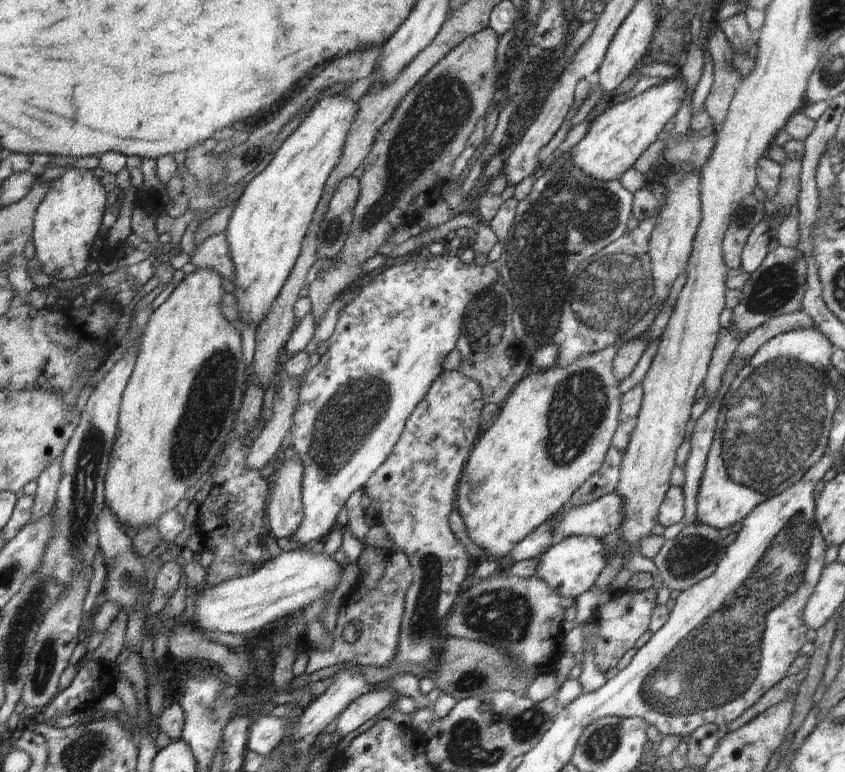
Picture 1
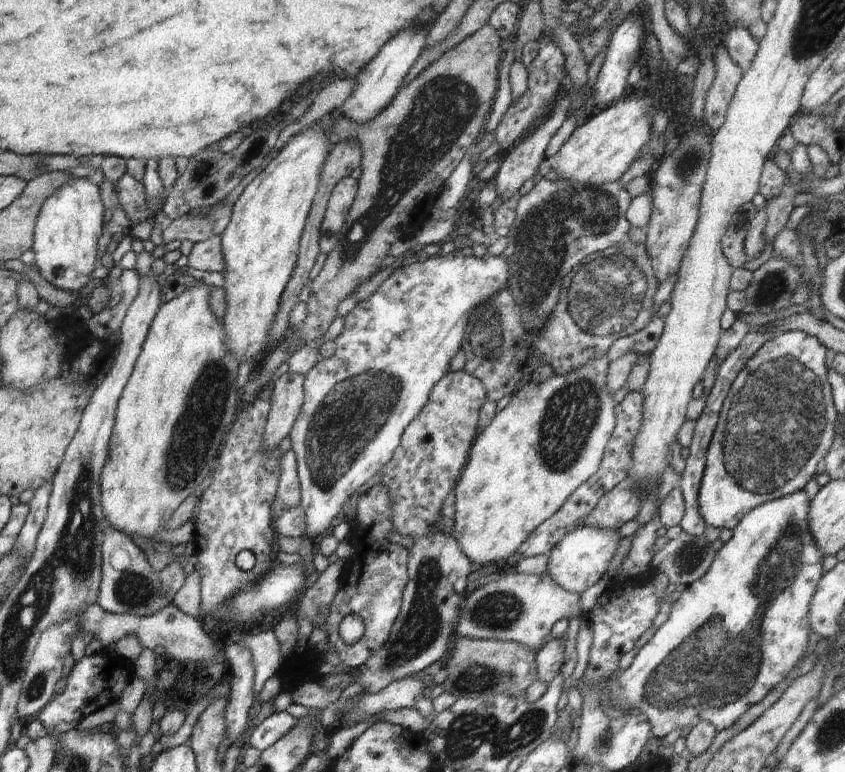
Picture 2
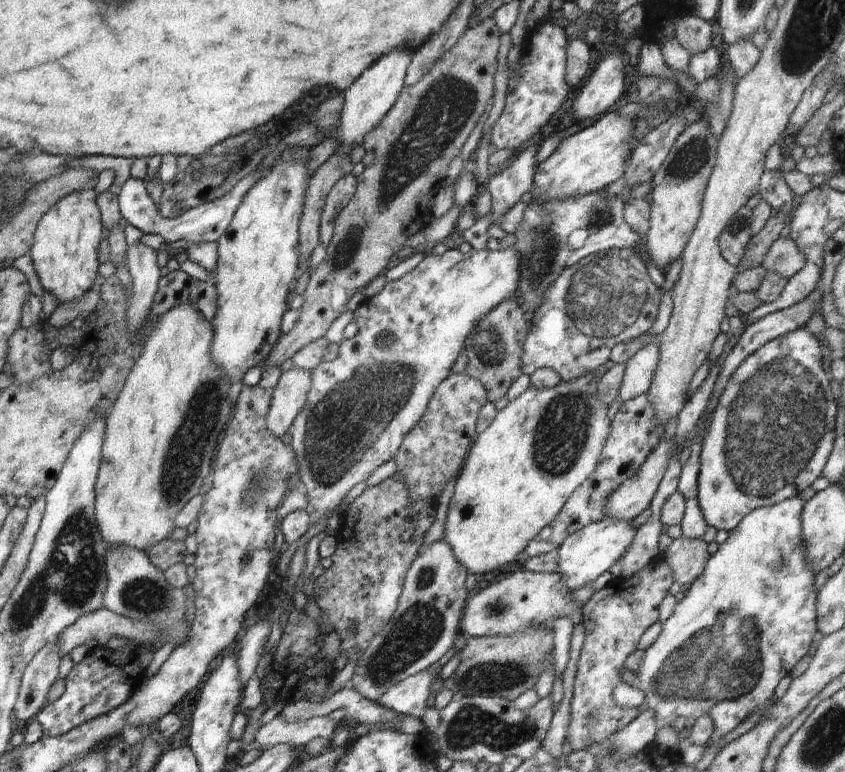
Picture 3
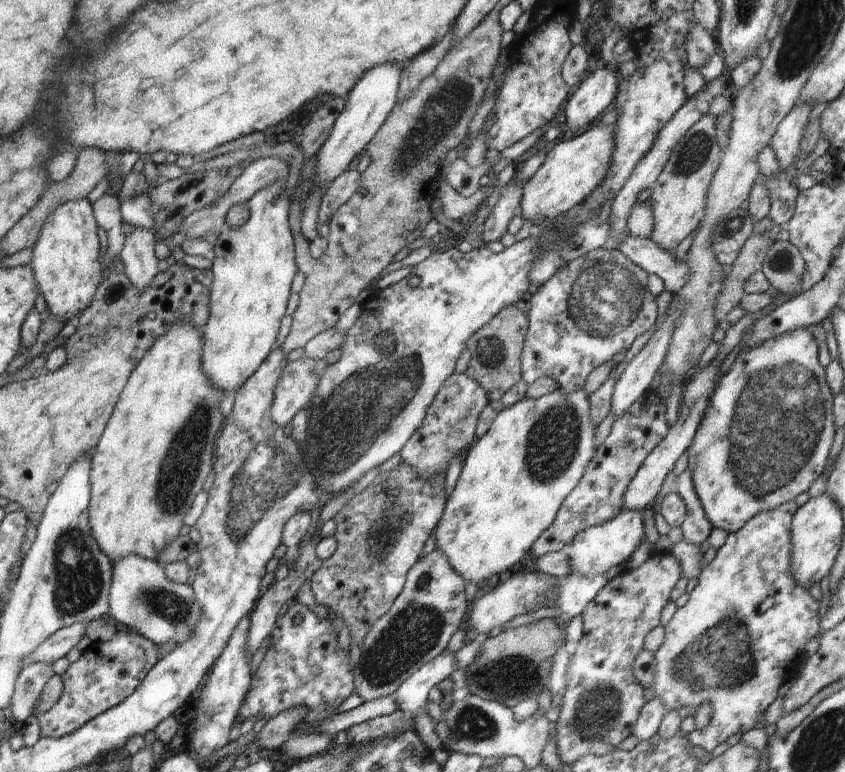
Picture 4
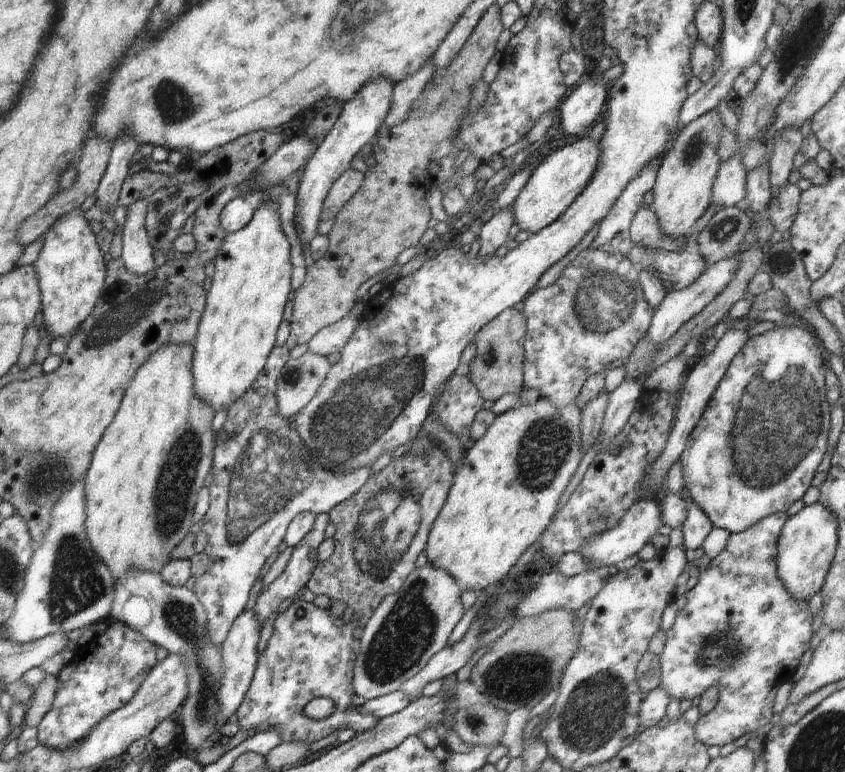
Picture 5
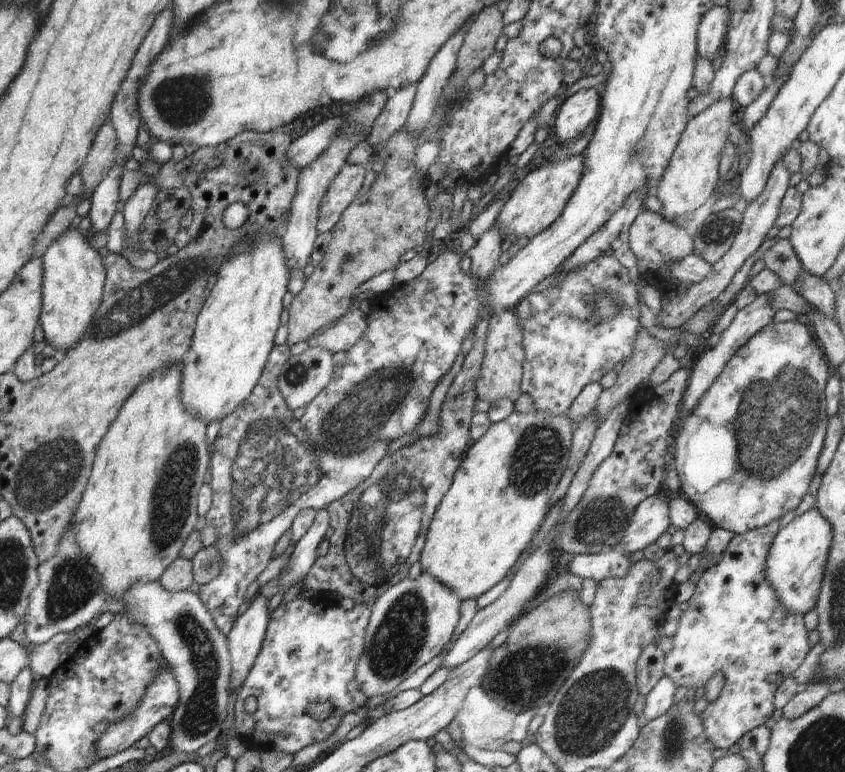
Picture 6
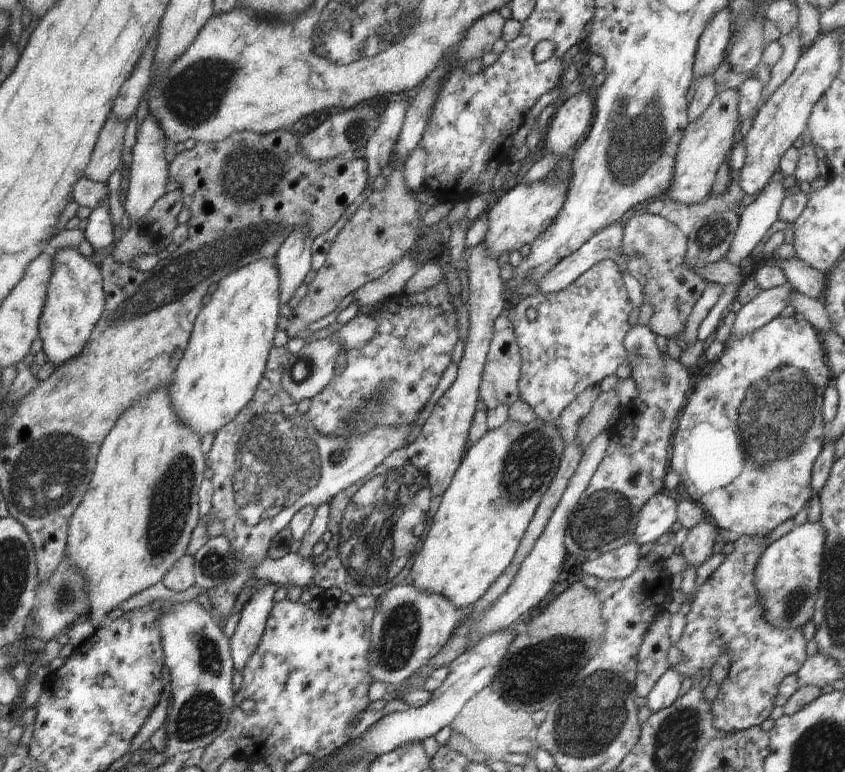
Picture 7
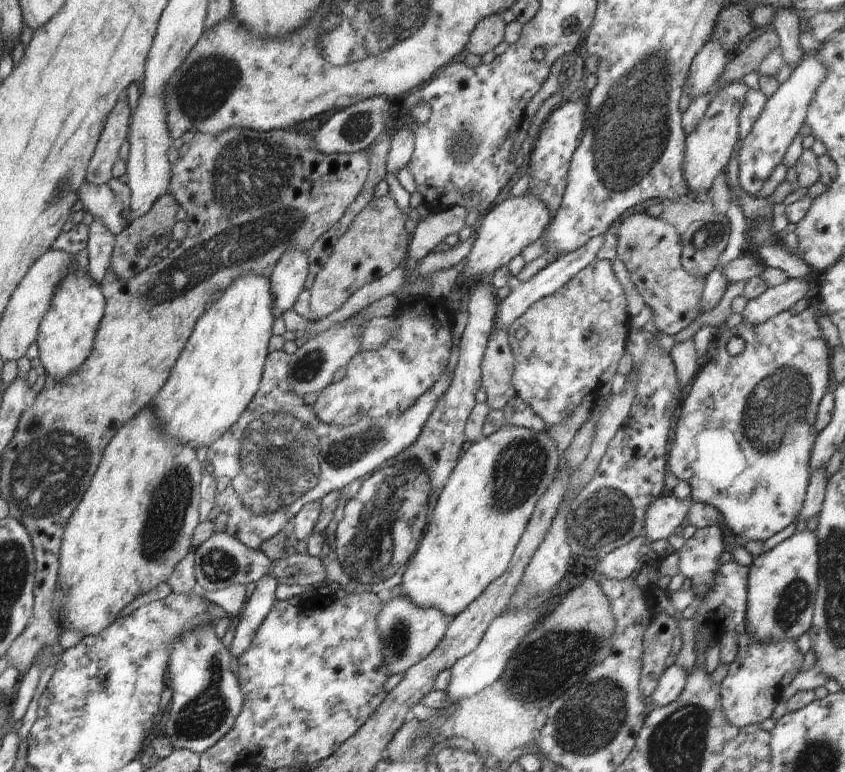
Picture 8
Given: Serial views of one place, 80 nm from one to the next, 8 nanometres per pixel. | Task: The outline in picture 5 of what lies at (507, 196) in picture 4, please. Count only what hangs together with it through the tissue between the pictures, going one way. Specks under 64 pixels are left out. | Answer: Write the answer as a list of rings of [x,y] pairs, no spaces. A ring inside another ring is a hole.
[[[511,207],[502,209],[486,221],[478,230],[480,249],[477,256],[487,259],[496,255],[496,250],[508,241],[508,231],[513,225]]]

